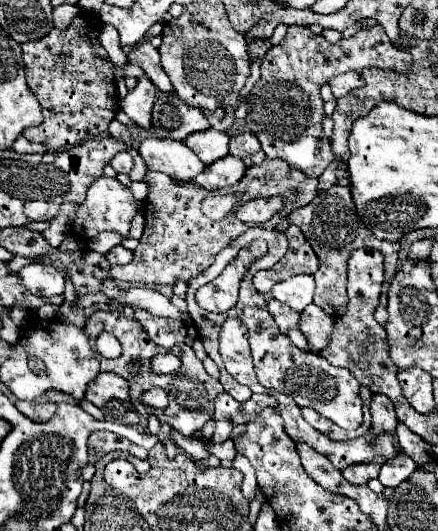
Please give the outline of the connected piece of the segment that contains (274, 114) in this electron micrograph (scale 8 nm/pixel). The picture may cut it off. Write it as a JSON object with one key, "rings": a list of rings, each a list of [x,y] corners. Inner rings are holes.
{"rings":[[[291,25],[285,39],[273,45],[261,61],[261,79],[255,83],[247,99],[245,123],[261,143],[269,159],[283,159],[305,175],[319,177],[333,161],[333,149],[323,133],[323,103],[319,97],[321,85],[331,77],[365,67],[383,67],[393,71],[411,71],[411,53],[391,47],[381,25],[357,31],[349,39],[329,43],[323,35],[313,35],[307,27]]]}

